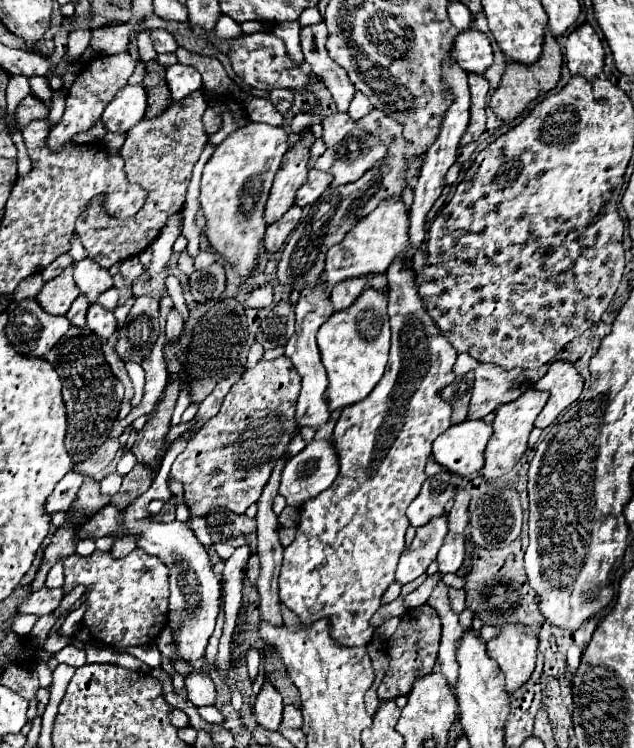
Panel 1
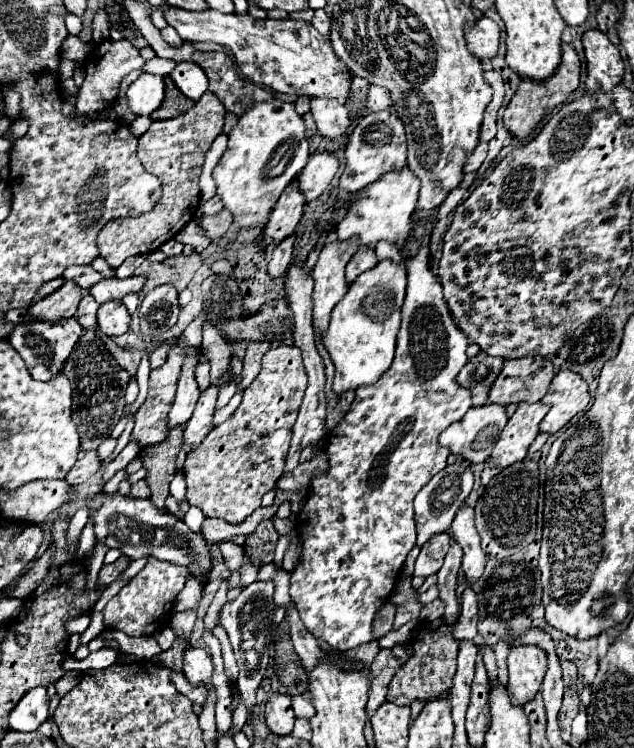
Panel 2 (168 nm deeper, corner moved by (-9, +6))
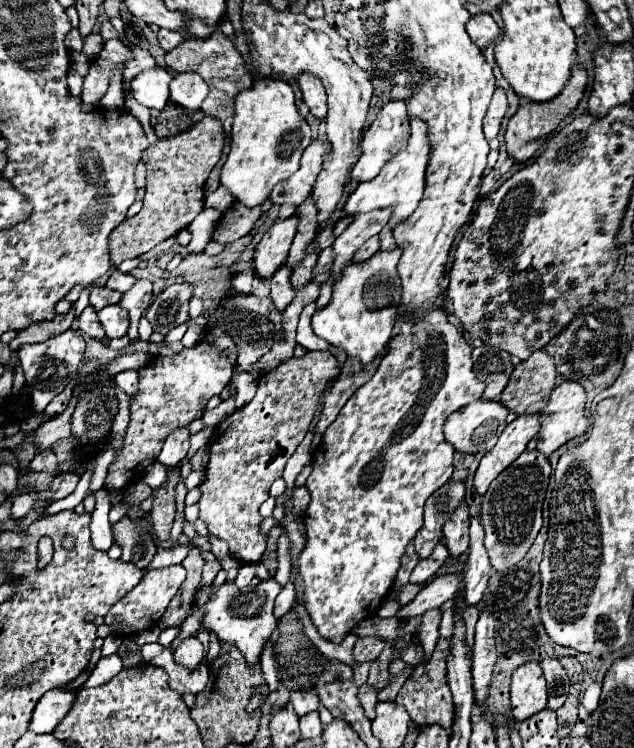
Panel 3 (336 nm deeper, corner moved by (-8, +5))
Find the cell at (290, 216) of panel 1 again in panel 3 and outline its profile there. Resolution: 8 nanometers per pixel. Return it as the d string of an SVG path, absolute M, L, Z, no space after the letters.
M282 264L272 274L272 278L268 282L270 282L270 298L274 300L278 310L284 310L292 302L292 298L294 298L294 288L290 284L290 270Z

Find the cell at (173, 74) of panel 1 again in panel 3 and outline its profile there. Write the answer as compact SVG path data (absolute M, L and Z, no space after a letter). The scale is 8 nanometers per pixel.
M178 72L170 82L170 100L178 106L198 110L208 94L208 84L196 72Z

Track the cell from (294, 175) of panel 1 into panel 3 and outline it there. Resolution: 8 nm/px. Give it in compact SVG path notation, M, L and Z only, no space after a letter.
M278 218L264 232L260 242L254 248L254 272L260 278L270 278L272 272L286 260L294 234L298 230L298 218Z

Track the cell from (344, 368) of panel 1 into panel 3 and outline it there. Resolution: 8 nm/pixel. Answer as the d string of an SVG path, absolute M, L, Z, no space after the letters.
M402 250L376 252L368 262L348 264L340 282L336 282L332 300L312 316L312 330L324 338L330 346L346 352L350 358L358 358L362 366L370 364L388 344L394 324L398 320L398 304L402 298L402 284L396 272Z

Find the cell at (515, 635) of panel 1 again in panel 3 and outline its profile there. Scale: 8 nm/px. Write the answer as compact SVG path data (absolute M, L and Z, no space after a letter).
M526 662L518 666L512 672L512 684L510 684L510 702L512 702L514 718L518 722L530 718L532 714L546 708L546 700L548 700L548 692L540 664Z

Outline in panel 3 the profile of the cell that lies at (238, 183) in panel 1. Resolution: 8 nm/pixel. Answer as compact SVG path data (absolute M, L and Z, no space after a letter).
M256 80L252 88L242 90L234 102L234 122L232 122L232 144L230 154L220 170L220 184L248 208L264 204L270 198L272 188L290 178L300 168L300 156L312 142L308 122L298 114L294 92L284 80Z

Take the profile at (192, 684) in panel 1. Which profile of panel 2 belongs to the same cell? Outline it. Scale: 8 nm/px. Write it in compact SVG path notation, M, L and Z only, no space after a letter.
M189 647L183 655L183 673L185 677L193 683L209 683L211 681L211 671L213 671L213 663L211 657L207 655L207 651L199 649L199 647Z

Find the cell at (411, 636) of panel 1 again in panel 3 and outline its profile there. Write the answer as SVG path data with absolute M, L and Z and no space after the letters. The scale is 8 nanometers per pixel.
M438 638L438 644L430 656L430 660L418 664L410 678L404 682L396 696L396 704L404 706L410 714L410 718L418 726L428 726L428 724L440 724L448 730L448 722L452 722L452 694L448 686L448 672L446 672L446 660L450 654L452 642L450 638Z

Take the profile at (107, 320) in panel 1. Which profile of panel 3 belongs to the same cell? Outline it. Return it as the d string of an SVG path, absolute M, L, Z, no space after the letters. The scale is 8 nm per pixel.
M110 304L98 310L98 320L106 330L106 338L120 338L128 332L128 326L130 326L128 310L120 308L118 304Z

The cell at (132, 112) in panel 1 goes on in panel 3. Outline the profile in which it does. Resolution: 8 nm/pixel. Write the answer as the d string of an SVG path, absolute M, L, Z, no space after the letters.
M160 66L152 70L140 72L132 84L132 96L138 104L150 108L150 110L162 110L168 102L168 84L172 80L172 74Z

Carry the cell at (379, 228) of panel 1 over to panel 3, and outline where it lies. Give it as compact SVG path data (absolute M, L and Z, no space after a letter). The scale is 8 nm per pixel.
M410 118L410 140L408 146L396 154L396 158L392 158L392 162L388 162L388 166L384 166L384 170L380 170L380 174L374 180L368 180L364 184L360 184L350 198L346 200L344 212L346 216L360 216L366 214L370 210L392 210L392 216L388 220L390 228L396 228L400 222L404 222L418 206L420 198L422 198L422 190L424 190L424 166L428 160L428 152L430 152L430 142L426 138L426 130L424 130L424 122Z

